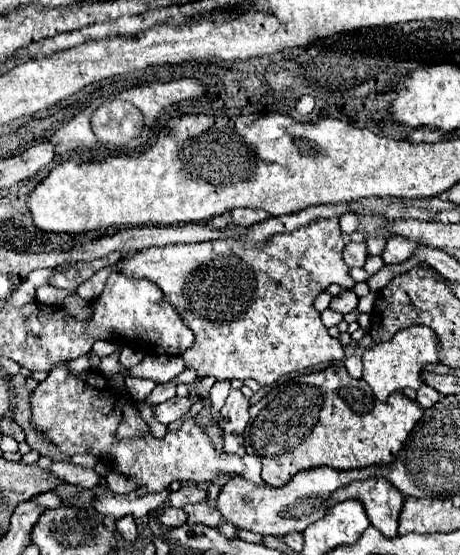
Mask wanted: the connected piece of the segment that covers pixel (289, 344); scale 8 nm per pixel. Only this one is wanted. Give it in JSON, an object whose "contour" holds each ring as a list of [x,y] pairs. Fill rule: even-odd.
{"contour":[[[331,217],[313,221],[293,233],[281,233],[273,237],[265,249],[233,239],[151,247],[117,263],[115,271],[133,279],[149,279],[163,291],[165,299],[177,309],[195,335],[195,345],[181,357],[189,369],[197,371],[197,375],[215,375],[221,381],[253,377],[259,385],[271,385],[285,373],[301,371],[319,363],[343,361],[343,345],[327,333],[319,311],[313,307],[315,297],[331,283],[349,285],[349,289],[353,289],[355,283],[343,261],[343,247],[337,217]]]}

